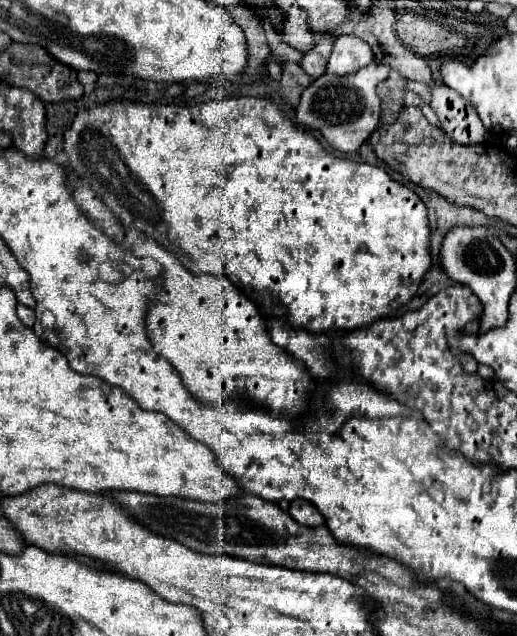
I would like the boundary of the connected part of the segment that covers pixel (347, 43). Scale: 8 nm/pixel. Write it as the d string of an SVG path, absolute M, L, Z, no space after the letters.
M340 36L334 40L334 50L328 60L328 72L344 76L374 62L372 48L356 36Z

